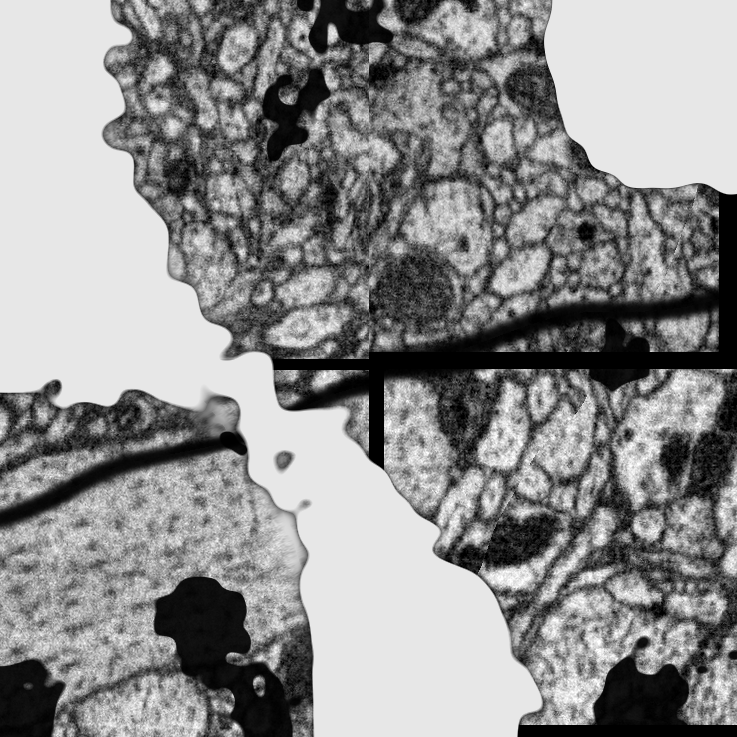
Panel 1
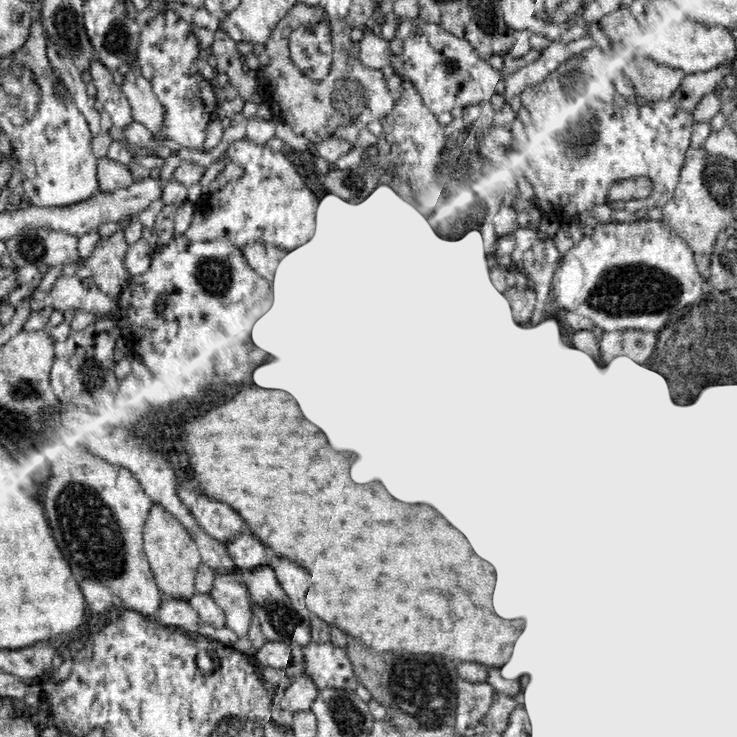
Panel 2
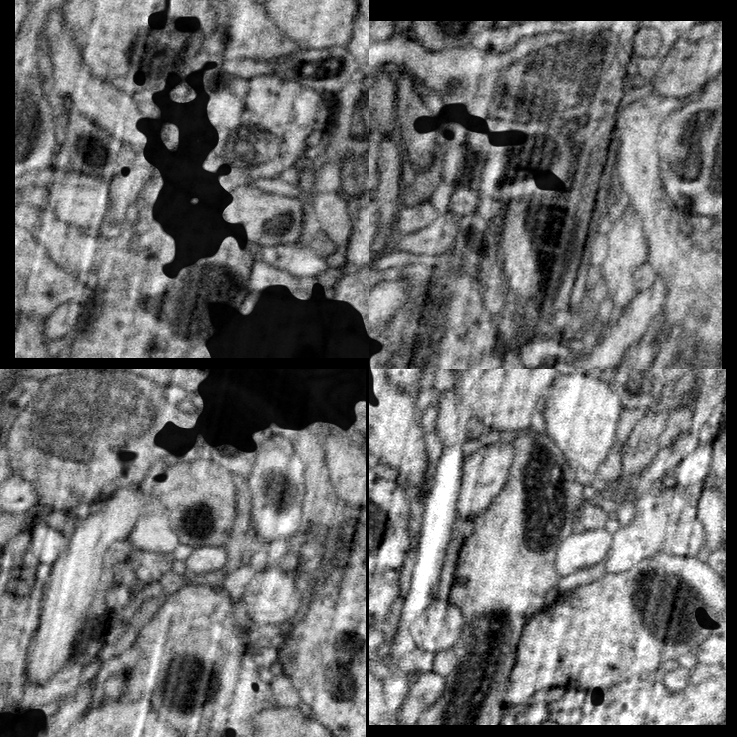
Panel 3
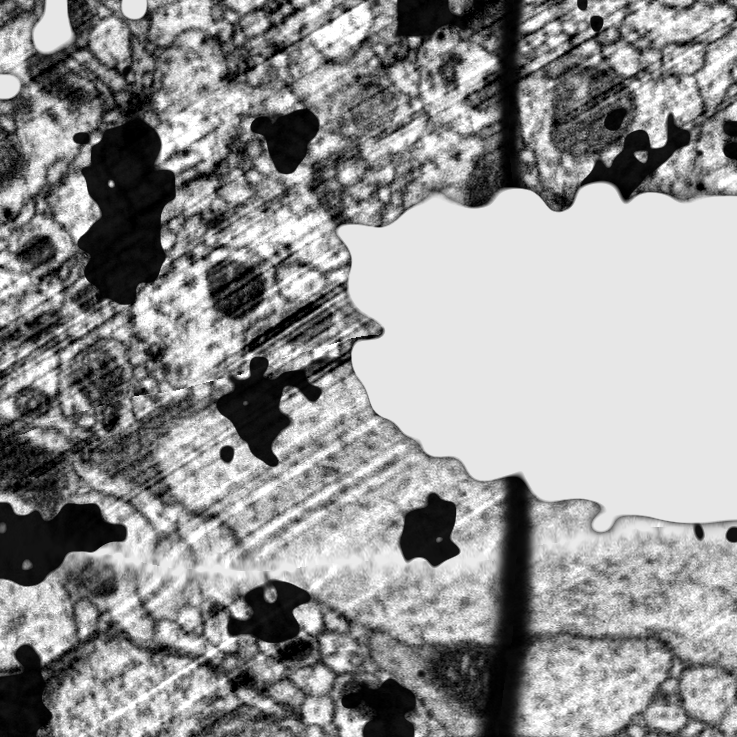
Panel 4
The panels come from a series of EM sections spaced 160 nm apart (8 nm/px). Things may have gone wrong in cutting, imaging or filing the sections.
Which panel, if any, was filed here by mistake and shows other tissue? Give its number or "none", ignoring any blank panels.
3

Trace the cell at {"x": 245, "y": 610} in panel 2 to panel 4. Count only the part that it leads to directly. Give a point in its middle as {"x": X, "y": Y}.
{"x": 217, "y": 628}

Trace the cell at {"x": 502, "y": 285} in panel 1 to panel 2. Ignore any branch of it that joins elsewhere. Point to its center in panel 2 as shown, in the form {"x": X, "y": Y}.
{"x": 271, "y": 263}

